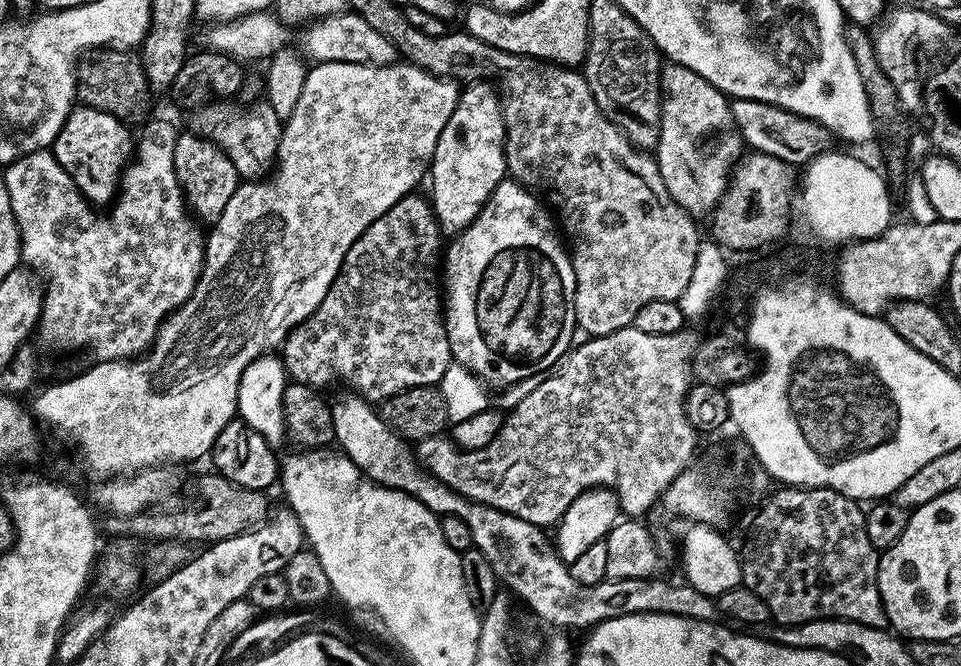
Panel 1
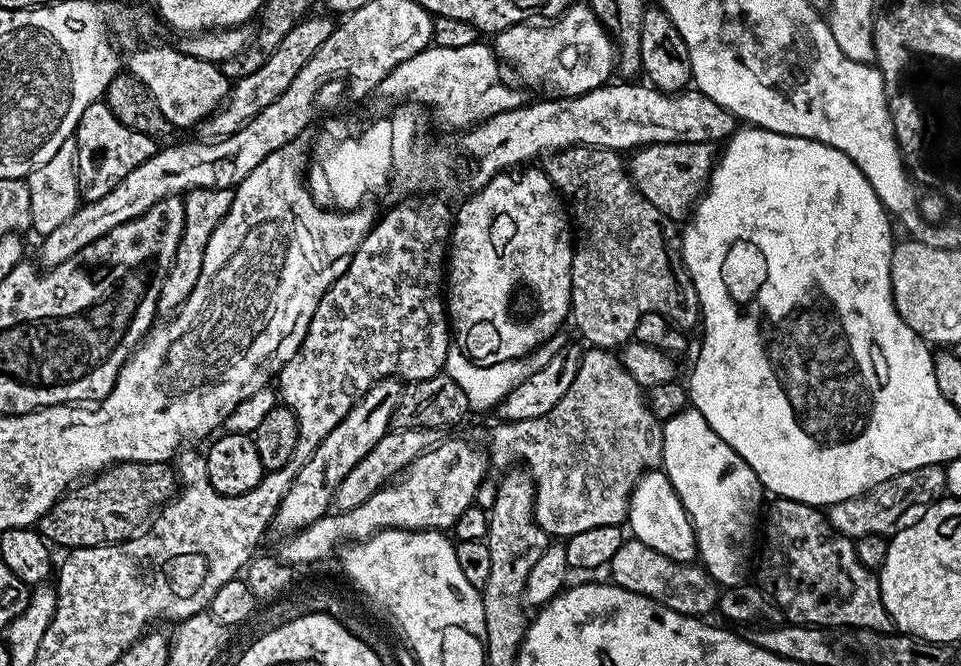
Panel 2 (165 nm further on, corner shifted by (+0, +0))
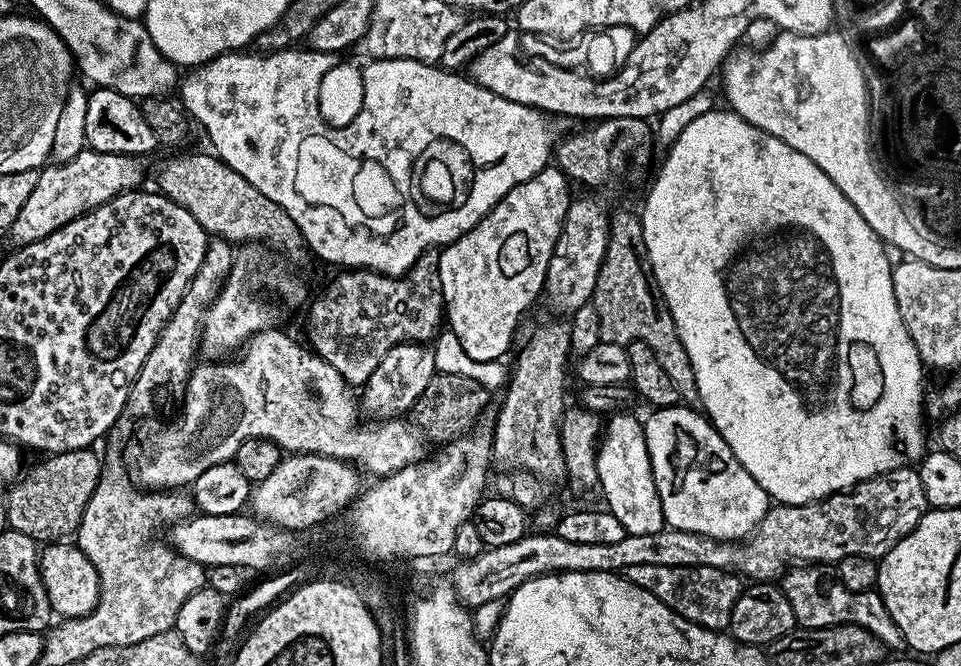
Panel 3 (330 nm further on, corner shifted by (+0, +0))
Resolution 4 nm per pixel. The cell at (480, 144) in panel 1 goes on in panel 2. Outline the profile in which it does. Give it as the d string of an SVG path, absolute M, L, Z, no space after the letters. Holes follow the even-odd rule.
M574 2L551 22L525 22L495 33L494 51L505 65L517 68L528 84L549 84L561 97L581 96L613 79L618 64L604 25L587 3Z

